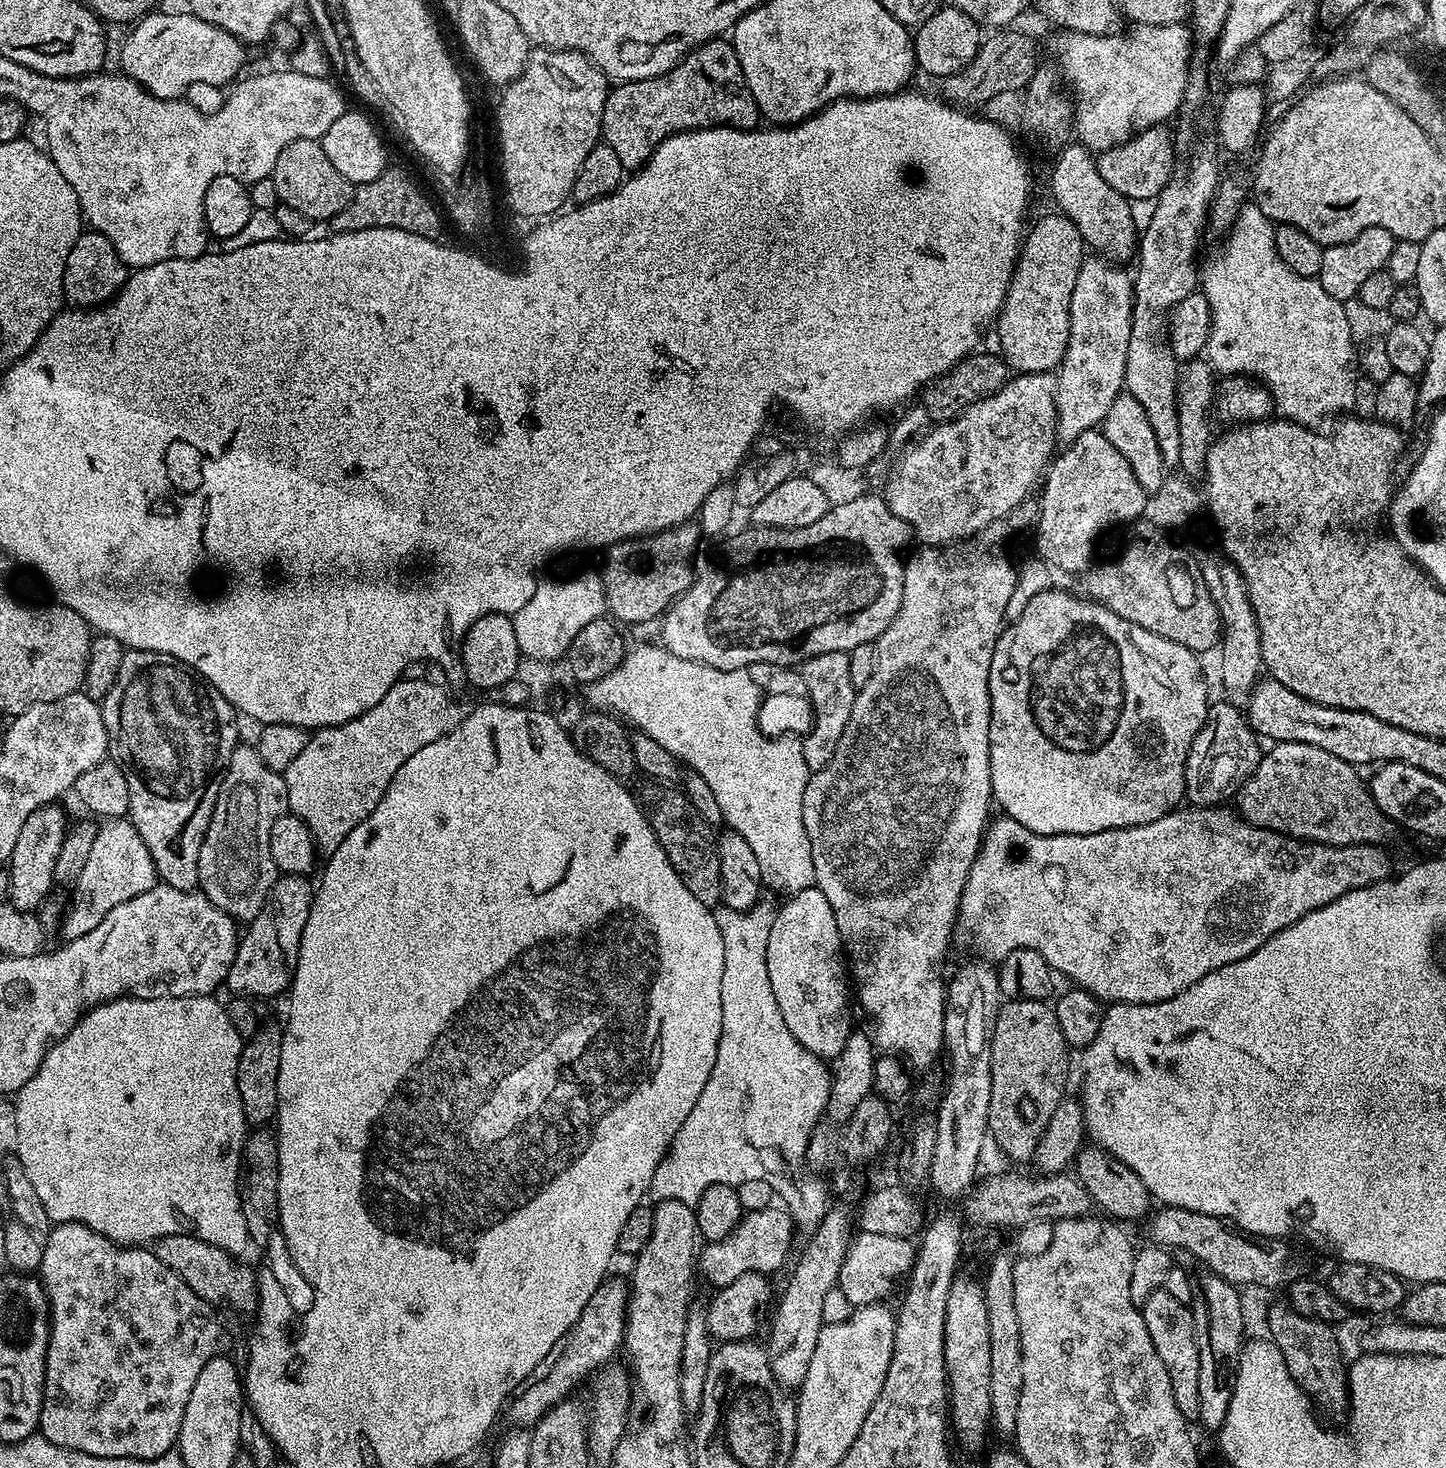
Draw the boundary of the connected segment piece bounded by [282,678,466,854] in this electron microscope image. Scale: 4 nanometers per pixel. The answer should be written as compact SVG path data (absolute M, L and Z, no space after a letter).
M397 679L386 694L382 694L382 702L378 706L370 706L358 718L333 728L322 728L313 731L308 737L302 754L286 766L282 773L286 782L288 795L288 812L302 821L310 831L321 853L331 854L342 846L346 834L358 826L372 811L378 802L382 802L382 794L390 786L394 774L402 770L402 762L418 754L422 746L430 746L430 742L438 742L448 732L453 732L466 719L466 707L460 700L448 696L449 689L443 683L431 684L428 680Z

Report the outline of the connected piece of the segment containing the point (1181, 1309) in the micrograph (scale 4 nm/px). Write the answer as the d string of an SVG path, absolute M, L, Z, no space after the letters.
M1154 1292L1146 1298L1142 1311L1150 1342L1154 1342L1154 1350L1158 1350L1158 1358L1162 1358L1166 1374L1170 1374L1170 1390L1174 1390L1174 1402L1178 1410L1182 1410L1182 1414L1190 1422L1199 1421L1198 1378L1202 1353L1192 1308L1170 1293Z

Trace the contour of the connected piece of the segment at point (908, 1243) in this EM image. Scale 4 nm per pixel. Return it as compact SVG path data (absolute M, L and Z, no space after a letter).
M860 1232L859 1235L851 1241L848 1247L848 1253L845 1261L842 1262L838 1286L842 1294L849 1299L853 1306L867 1304L878 1304L887 1301L887 1296L897 1288L898 1285L907 1277L912 1270L912 1264L916 1261L917 1245L911 1239L899 1236L890 1238L890 1234L870 1234L869 1232Z

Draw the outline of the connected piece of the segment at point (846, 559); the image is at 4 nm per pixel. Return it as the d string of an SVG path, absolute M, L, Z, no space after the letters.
M865 494L855 498L852 502L844 505L831 505L828 513L818 522L811 526L801 528L762 528L751 526L745 529L742 534L730 537L723 541L724 553L720 556L720 565L713 572L704 572L693 579L692 585L680 595L679 600L673 603L672 607L664 613L660 628L659 639L662 647L670 654L678 658L686 658L690 662L702 662L706 666L714 666L718 670L734 670L735 668L747 669L748 664L772 664L771 666L800 666L805 660L814 658L818 654L830 654L831 652L854 651L858 646L870 644L876 641L885 630L896 621L896 615L902 602L902 590L904 589L904 565L905 561L900 560L900 551L908 544L908 539L913 539L912 527L894 510L890 510L887 500L883 495Z

